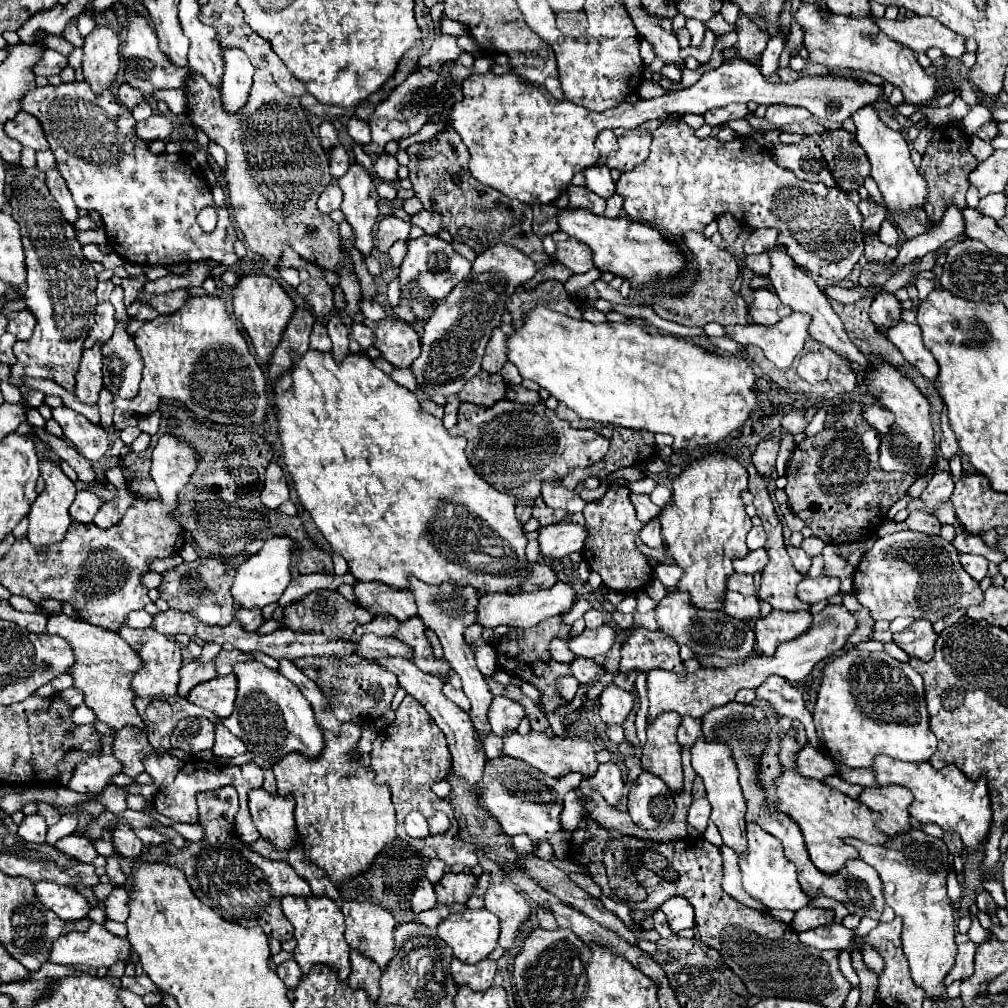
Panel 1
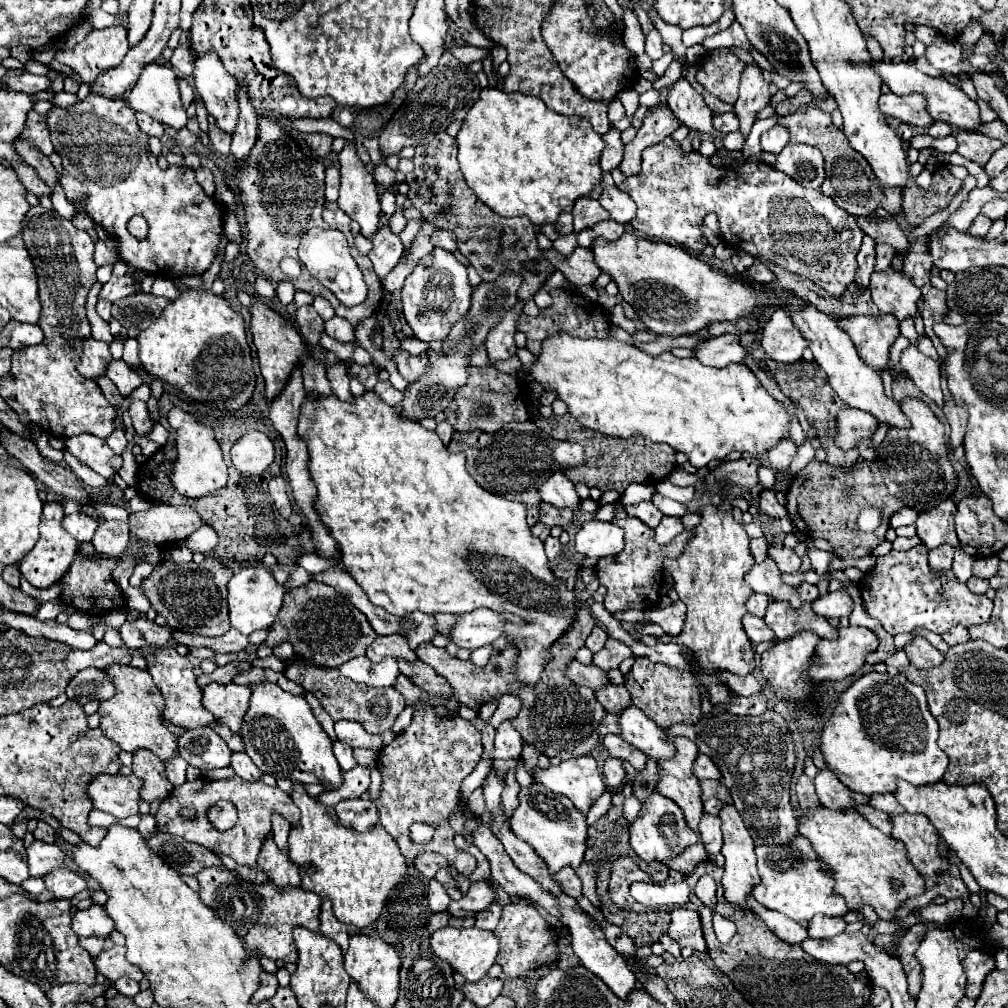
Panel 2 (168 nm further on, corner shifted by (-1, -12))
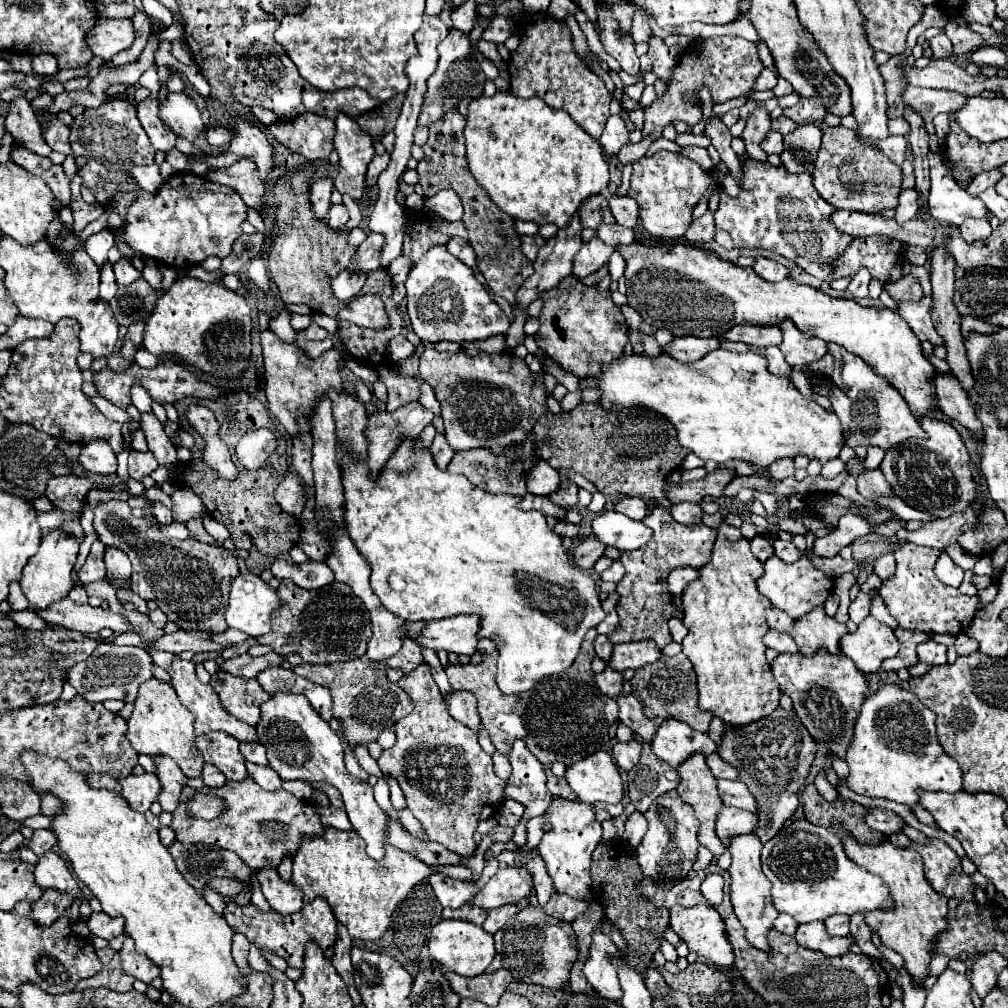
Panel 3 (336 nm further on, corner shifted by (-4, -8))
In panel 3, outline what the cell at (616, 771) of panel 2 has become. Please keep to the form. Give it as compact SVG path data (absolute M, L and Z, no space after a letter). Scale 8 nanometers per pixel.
M627 742L627 744L615 744L613 746L613 752L611 752L615 764L619 770L625 770L629 772L637 762L639 762L639 756L641 756L641 742Z

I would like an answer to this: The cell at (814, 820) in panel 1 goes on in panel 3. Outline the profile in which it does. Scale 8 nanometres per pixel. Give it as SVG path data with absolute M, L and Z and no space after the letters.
M833 822L829 826L835 836L843 840L843 850L847 852L847 858L855 864L867 868L867 872L881 876L881 880L889 886L889 896L893 900L891 912L865 912L867 924L879 934L881 942L895 952L899 952L905 958L905 970L913 976L915 982L919 978L927 976L929 968L929 950L933 938L947 928L945 916L947 916L947 898L939 896L923 876L923 862L921 856L911 848L897 848L889 840L883 840L883 844L859 844L839 822Z

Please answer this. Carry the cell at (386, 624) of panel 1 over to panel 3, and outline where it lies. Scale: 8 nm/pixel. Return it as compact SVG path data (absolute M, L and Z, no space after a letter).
M403 638L403 648L391 660L387 660L387 666L389 668L401 668L407 674L413 668L417 668L421 662L423 662L423 658L421 658L419 646L411 638Z

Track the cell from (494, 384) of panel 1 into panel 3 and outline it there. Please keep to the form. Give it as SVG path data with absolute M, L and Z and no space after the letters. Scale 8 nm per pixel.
M427 348L421 356L419 376L435 390L445 420L445 436L455 452L471 448L491 448L501 452L509 444L519 444L545 408L543 376L533 374L525 360L511 352L465 356L461 352L437 352Z

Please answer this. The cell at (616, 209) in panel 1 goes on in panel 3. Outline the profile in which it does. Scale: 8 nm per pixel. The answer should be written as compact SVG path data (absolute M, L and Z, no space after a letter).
M601 224L597 228L597 236L607 244L607 246L617 246L617 244L631 244L635 240L635 232L631 228L623 228L621 224Z

